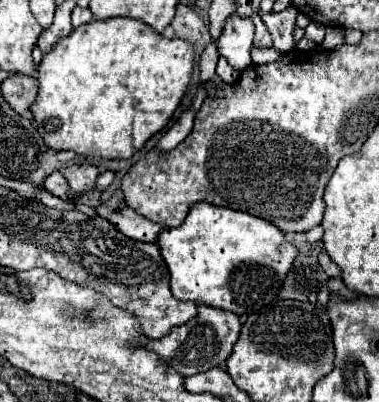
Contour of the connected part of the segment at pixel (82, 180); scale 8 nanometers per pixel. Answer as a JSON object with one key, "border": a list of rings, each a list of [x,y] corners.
{"border":[[[69,165],[63,167],[61,173],[67,179],[71,191],[89,191],[99,175],[99,169],[93,165]]]}

